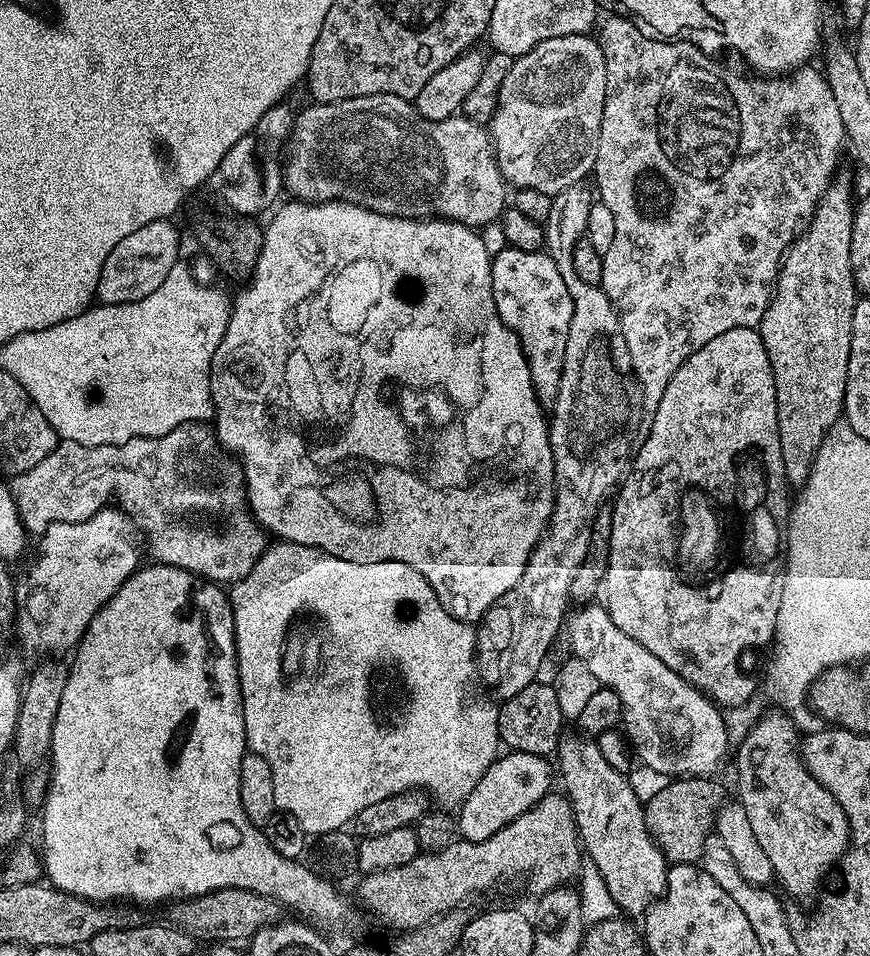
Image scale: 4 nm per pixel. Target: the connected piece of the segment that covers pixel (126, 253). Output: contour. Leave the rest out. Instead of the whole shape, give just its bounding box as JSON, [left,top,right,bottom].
[95,219,181,304]

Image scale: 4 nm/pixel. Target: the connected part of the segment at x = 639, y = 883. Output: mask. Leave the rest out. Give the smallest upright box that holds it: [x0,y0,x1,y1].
[554,735,670,914]

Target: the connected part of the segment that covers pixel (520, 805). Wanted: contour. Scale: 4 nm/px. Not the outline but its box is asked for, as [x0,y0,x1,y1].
[459,751,554,842]

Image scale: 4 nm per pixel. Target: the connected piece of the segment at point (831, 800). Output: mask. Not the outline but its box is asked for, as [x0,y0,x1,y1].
[734,712,850,896]

